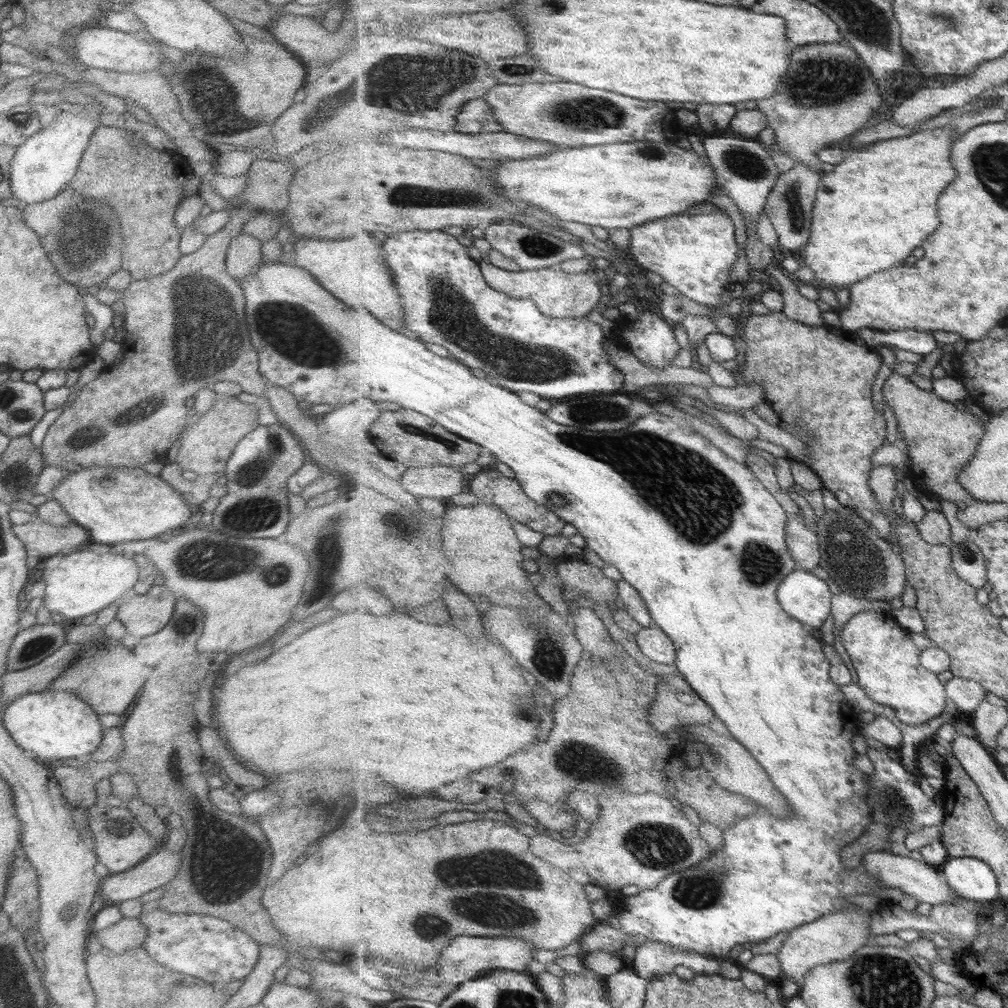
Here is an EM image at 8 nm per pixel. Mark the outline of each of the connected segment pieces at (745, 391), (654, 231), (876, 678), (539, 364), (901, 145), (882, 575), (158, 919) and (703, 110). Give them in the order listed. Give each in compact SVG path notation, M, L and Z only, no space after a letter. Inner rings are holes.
M752 382L743 384L736 388L726 388L714 385L710 387L709 396L716 404L724 404L741 411L742 409L754 410L754 406L759 402L767 402L766 390L762 384Z
M727 213L674 215L632 228L631 250L641 266L654 271L686 296L703 305L718 303L732 285L730 272L738 262L736 222Z
M874 610L860 612L844 628L844 645L857 671L859 686L874 701L896 711L900 721L910 726L924 726L945 712L949 699L947 684L938 678L936 672L924 666L922 661L924 650L915 642L912 632L906 630L897 620L895 612Z
M414 230L408 232L396 232L394 235L384 238L384 250L386 252L386 260L390 264L390 268L396 274L396 284L400 288L404 306L406 306L406 320L408 327L414 331L418 338L423 342L432 342L442 345L453 354L453 358L457 359L472 368L479 368L490 375L497 384L504 388L512 389L515 393L524 391L534 392L544 396L544 398L552 398L552 400L566 400L570 396L578 396L578 394L590 394L590 392L618 392L624 388L626 384L626 374L622 370L618 370L614 364L610 365L610 354L606 352L606 342L613 340L606 336L604 326L600 326L596 322L586 317L568 317L559 318L548 317L544 315L542 309L536 305L536 301L532 299L518 299L512 297L508 293L503 293L492 287L487 281L487 277L483 273L483 268L480 262L476 262L470 252L468 246L460 244L460 240L456 236L447 234L446 231L426 231Z
M944 126L914 136L868 144L860 150L848 152L842 164L823 176L812 238L803 254L803 264L817 273L821 286L832 290L851 289L878 272L904 267L913 260L914 250L924 246L939 231L942 220L938 216L938 200L958 176L956 164L952 162L952 151L958 142L954 133L956 130L952 126Z
M829 510L826 516L817 524L816 530L820 535L822 545L822 566L828 568L828 572L834 572L833 580L842 591L853 594L858 598L889 601L904 596L909 577L907 565L902 556L902 550L888 539L881 538L874 533L874 527L870 520L858 516L854 510L850 510L850 516L846 518L838 510Z
M151 904L145 905L139 920L149 931L148 940L144 942L144 948L148 950L148 954L156 962L168 966L170 970L176 970L188 976L196 976L208 982L222 980L222 982L231 983L232 980L247 978L260 959L262 946L246 932L238 930L236 926L220 918L198 916L198 914L172 914ZM172 936L182 938L186 942L168 942ZM150 938L156 938L158 942L152 942Z
M702 104L697 106L699 123L710 136L728 133L739 108L734 104Z

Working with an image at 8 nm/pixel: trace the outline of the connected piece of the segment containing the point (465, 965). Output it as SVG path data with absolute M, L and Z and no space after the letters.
M460 936L451 942L451 946L443 951L440 961L439 975L450 988L460 987L470 980L486 977L493 970L528 971L532 959L532 951L538 949L527 941L516 938L489 938L480 936Z

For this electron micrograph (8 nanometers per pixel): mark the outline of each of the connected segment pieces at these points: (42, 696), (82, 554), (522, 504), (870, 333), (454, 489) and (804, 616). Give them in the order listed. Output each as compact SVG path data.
M66 690L28 692L18 696L2 710L2 722L14 742L22 750L31 750L47 764L62 758L85 759L102 742L102 723L99 715L84 700Z
M86 550L62 554L50 563L42 580L45 583L43 605L50 612L76 618L78 622L84 616L104 610L118 598L133 593L139 581L139 567L134 560L118 554L94 554Z
M494 466L484 469L476 476L471 482L471 492L481 502L500 506L511 518L516 518L522 524L530 526L532 530L537 530L547 536L560 536L564 532L564 528L568 526L569 522L562 516L530 498L525 492L523 484L517 478L508 478Z
M862 328L858 333L873 348L876 346L900 348L923 356L932 354L939 344L938 338L933 336L932 332L914 329L879 331L874 328Z
M443 465L406 469L401 481L407 490L420 499L445 501L466 490L466 476L459 469Z
M796 570L779 588L784 609L809 628L827 630L833 617L832 586L810 570Z

